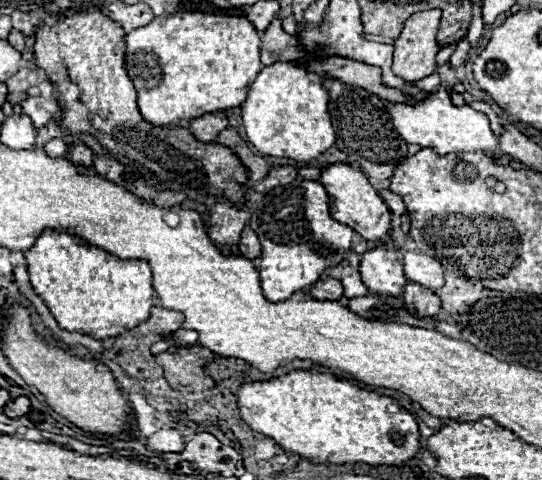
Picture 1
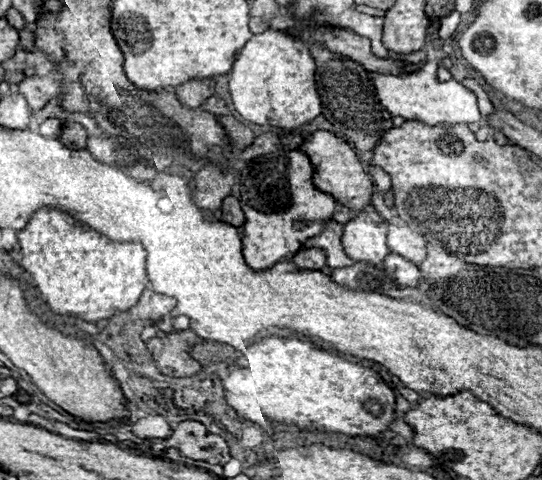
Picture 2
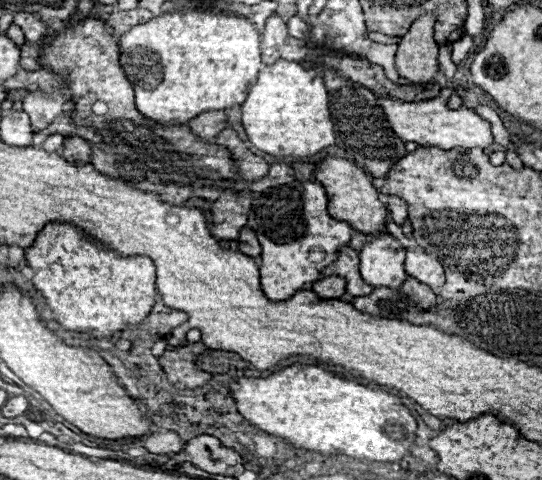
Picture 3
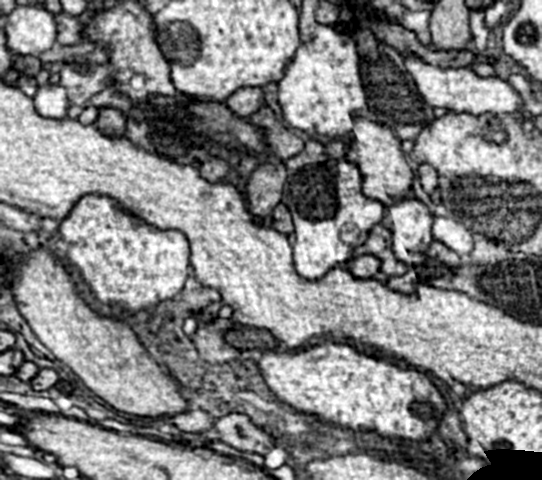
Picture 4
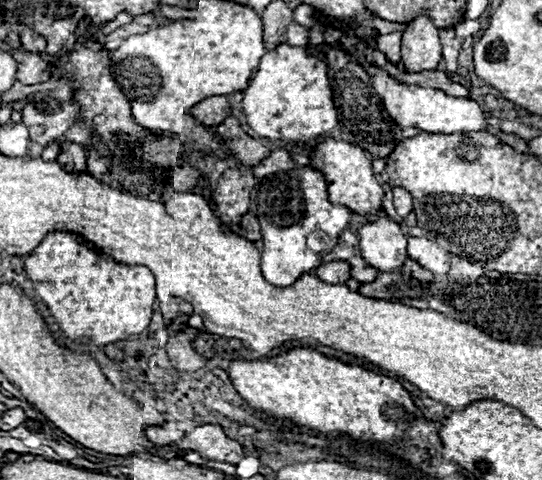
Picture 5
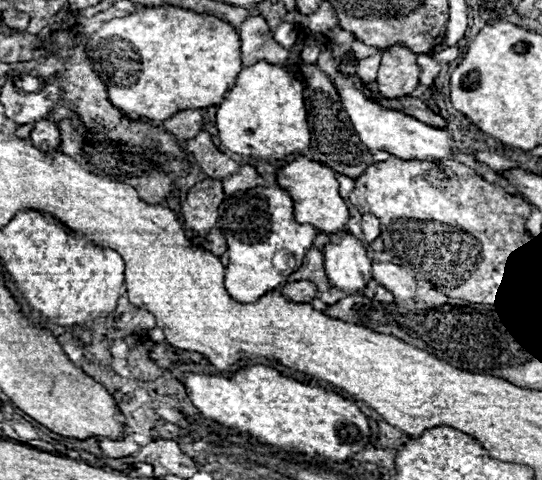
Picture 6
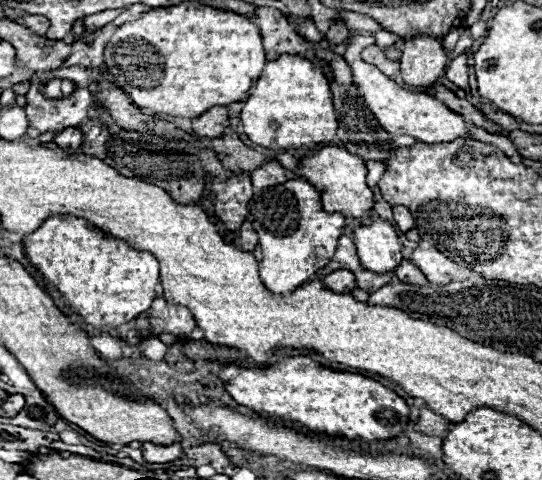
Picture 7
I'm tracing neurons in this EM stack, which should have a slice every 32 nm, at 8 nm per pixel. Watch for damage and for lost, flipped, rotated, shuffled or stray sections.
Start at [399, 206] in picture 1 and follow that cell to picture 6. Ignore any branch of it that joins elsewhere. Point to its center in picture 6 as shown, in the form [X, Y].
[371, 227]

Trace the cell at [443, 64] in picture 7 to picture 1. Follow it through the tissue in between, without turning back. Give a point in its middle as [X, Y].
[414, 54]

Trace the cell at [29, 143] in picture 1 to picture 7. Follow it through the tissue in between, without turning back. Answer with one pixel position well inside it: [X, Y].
[12, 124]

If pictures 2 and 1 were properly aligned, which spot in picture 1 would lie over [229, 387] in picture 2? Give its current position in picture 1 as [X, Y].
[241, 399]

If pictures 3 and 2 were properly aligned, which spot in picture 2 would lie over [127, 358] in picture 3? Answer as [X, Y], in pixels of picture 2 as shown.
[116, 342]

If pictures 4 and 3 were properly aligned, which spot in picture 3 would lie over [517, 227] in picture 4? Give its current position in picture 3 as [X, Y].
[489, 259]

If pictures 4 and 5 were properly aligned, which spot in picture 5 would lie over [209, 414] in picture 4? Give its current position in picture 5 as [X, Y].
[181, 424]

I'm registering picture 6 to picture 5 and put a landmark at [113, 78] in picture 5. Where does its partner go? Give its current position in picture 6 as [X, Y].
[93, 61]

